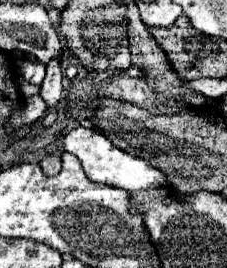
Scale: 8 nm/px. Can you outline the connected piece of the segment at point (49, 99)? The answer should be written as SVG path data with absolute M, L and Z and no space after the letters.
M53 60L51 64L47 64L47 76L41 84L41 98L45 100L45 104L51 108L47 112L47 116L43 118L43 124L45 126L51 126L57 118L57 102L61 98L61 78L63 78L63 72L61 72L61 66L57 60Z

